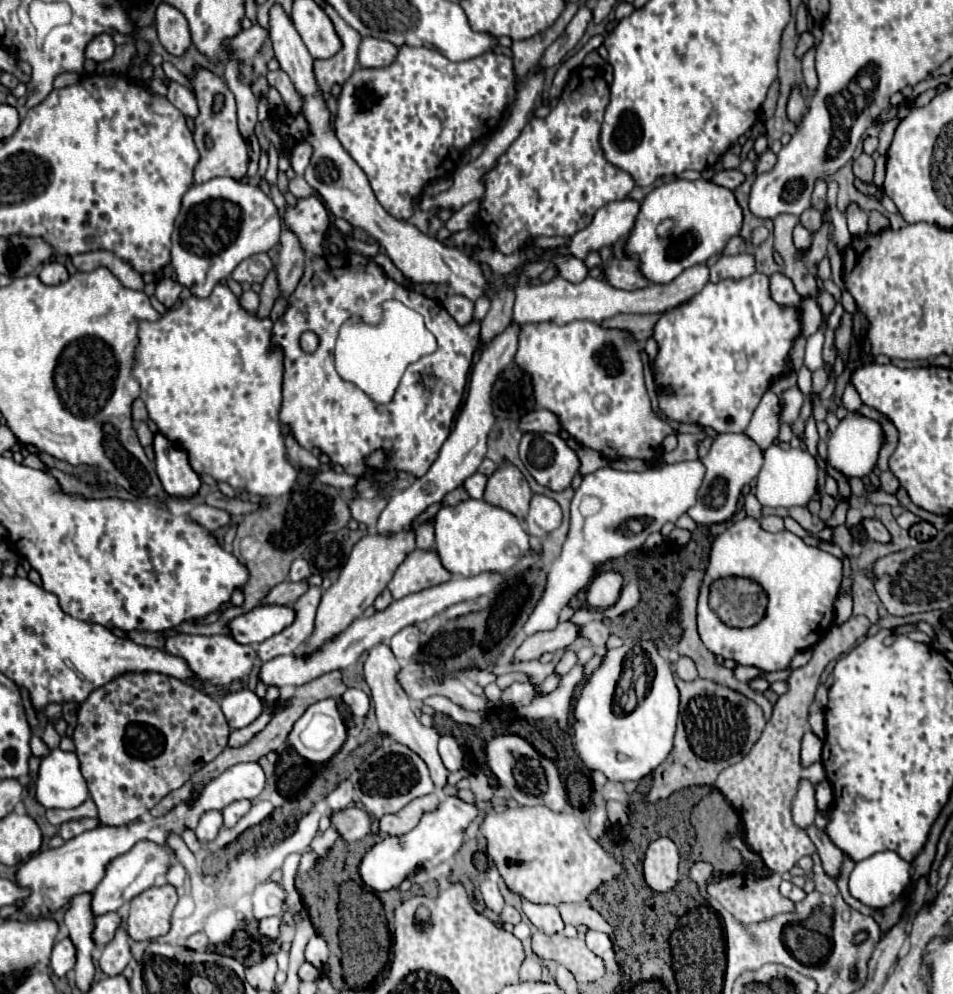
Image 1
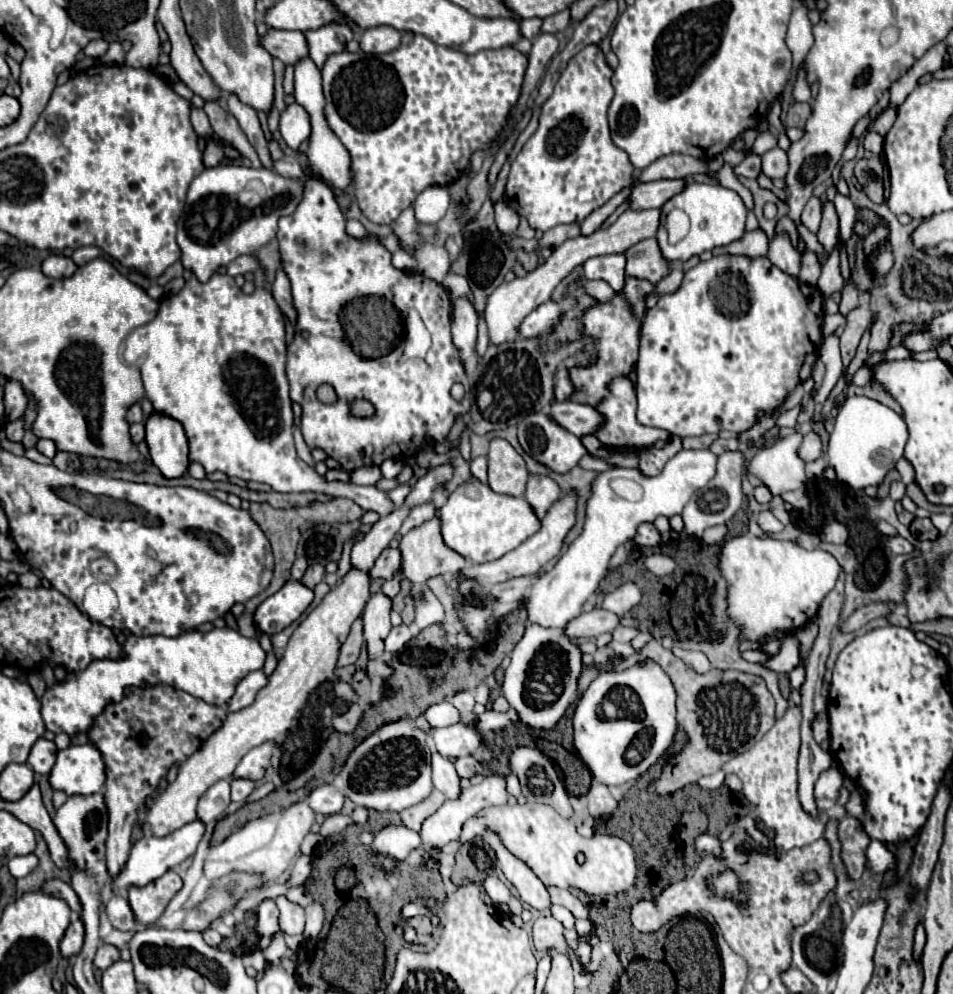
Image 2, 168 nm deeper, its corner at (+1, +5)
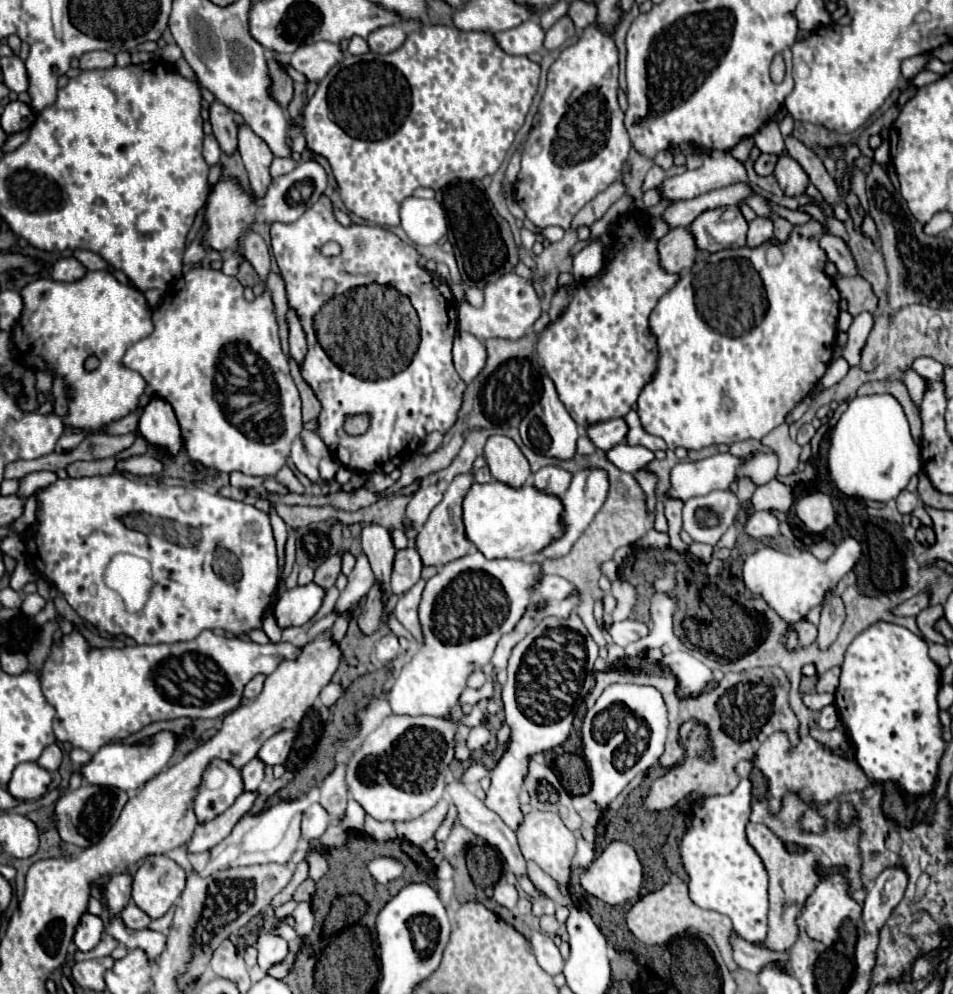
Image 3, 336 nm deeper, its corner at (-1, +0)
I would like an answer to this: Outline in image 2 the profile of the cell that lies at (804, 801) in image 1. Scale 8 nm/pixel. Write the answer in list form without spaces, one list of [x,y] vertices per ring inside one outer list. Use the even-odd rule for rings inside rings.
[[[825,770],[815,782],[815,800],[823,810],[831,810],[837,804],[839,792],[843,788],[843,774],[839,770]]]

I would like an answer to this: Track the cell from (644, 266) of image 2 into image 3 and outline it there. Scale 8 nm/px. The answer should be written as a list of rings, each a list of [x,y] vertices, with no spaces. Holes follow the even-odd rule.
[[[671,229],[657,241],[657,251],[659,265],[667,273],[685,273],[697,255],[695,243],[691,241],[691,233],[687,233],[687,229]]]

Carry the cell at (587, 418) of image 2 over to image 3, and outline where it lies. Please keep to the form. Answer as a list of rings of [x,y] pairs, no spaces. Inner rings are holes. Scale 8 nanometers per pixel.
[[[609,419],[609,421],[587,425],[587,437],[597,449],[603,449],[603,451],[623,443],[625,435],[627,435],[627,425],[623,419]]]

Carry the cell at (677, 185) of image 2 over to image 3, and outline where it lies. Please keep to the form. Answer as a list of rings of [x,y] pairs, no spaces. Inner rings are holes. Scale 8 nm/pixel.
[[[709,153],[699,169],[685,169],[679,175],[667,177],[659,185],[659,197],[665,201],[693,199],[739,181],[747,181],[743,163],[739,163],[731,153]]]

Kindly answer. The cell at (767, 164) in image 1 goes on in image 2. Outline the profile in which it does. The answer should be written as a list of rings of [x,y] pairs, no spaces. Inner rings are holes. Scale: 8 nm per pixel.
[[[773,148],[767,154],[763,154],[763,174],[771,180],[785,178],[785,172],[789,170],[789,158],[787,152],[781,148]]]

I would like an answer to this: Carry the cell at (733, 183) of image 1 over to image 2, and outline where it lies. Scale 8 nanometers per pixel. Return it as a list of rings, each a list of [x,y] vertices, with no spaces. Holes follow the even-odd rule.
[[[757,154],[745,156],[745,160],[739,166],[735,166],[735,174],[745,178],[757,178],[761,174],[761,156]]]

